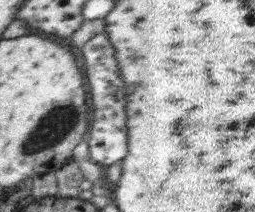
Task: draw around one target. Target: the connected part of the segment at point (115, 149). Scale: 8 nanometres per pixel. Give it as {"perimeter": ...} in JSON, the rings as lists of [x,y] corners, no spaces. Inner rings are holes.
{"perimeter":[[[106,32],[88,40],[82,45],[82,59],[86,67],[86,77],[90,84],[93,100],[94,115],[88,145],[90,160],[100,165],[116,169],[120,162],[128,155],[128,133],[126,133],[126,88],[120,77],[120,68],[115,56],[115,49]]]}

